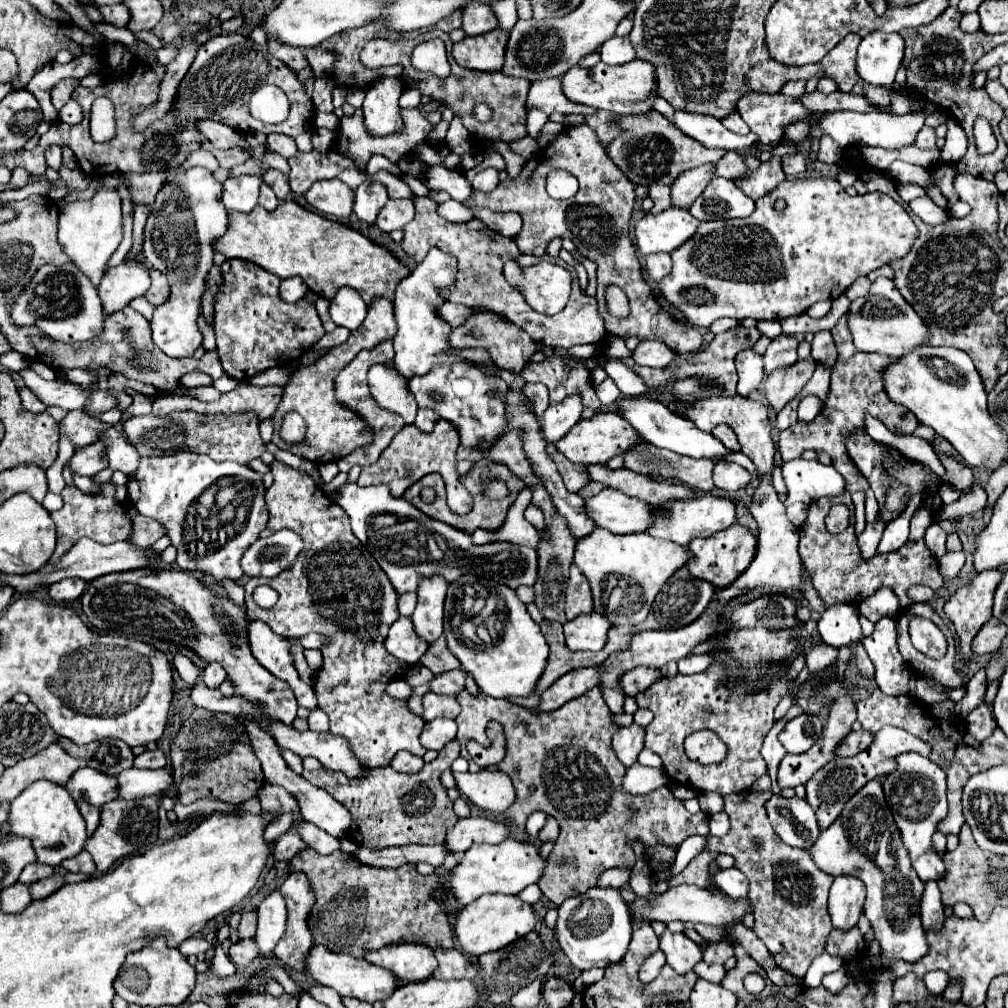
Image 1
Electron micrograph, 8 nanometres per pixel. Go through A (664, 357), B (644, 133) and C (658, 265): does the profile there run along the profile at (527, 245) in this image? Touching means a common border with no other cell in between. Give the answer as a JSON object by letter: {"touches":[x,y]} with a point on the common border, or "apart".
{"A":{"touches":[661,342]},"B":{"touches":[619,168]},"C":{"touches":[647,280]}}

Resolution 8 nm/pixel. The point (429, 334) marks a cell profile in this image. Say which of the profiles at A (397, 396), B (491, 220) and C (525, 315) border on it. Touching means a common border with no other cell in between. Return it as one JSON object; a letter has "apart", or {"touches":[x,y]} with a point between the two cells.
{"A":{"touches":[400,373]},"B":"apart","C":{"touches":[457,266]}}

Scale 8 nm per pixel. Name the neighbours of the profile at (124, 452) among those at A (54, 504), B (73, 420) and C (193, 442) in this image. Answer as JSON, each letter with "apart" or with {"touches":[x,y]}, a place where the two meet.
{"A":"apart","B":{"touches":[99,432]},"C":{"touches":[129,442]}}

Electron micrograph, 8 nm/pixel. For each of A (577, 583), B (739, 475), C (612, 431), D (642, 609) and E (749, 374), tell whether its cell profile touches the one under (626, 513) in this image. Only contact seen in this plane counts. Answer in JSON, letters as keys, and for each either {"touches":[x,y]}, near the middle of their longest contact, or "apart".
{"A":"apart","B":"apart","C":"apart","D":{"touches":[618,533]},"E":"apart"}

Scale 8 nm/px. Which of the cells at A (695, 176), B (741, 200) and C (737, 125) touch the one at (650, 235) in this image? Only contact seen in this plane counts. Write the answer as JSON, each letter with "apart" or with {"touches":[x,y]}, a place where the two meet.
{"A":{"touches":[679,208]},"B":{"touches":[694,215]},"C":"apart"}

